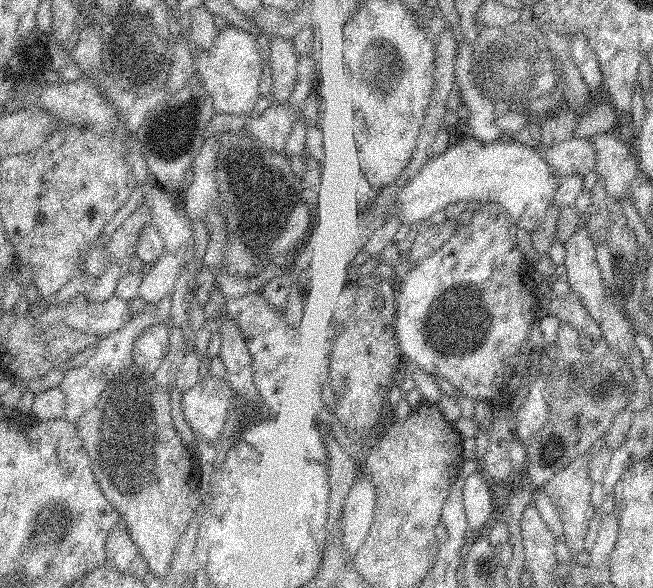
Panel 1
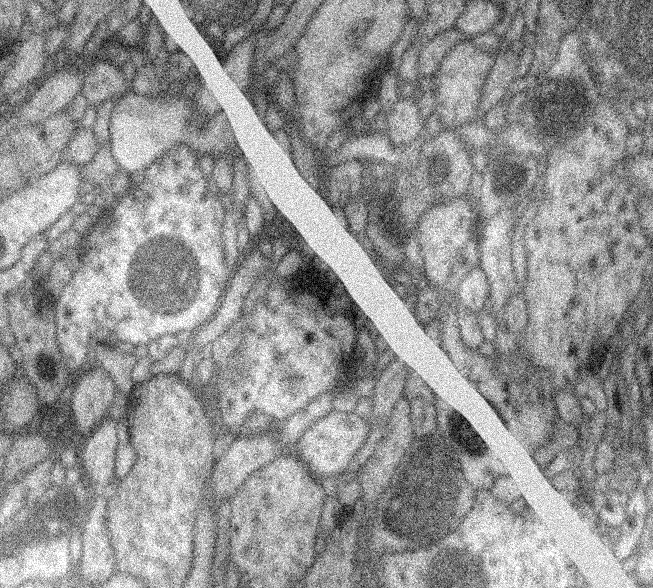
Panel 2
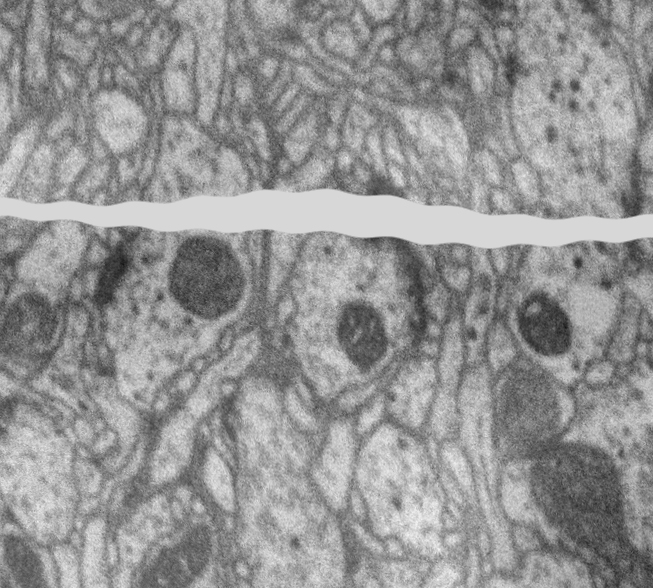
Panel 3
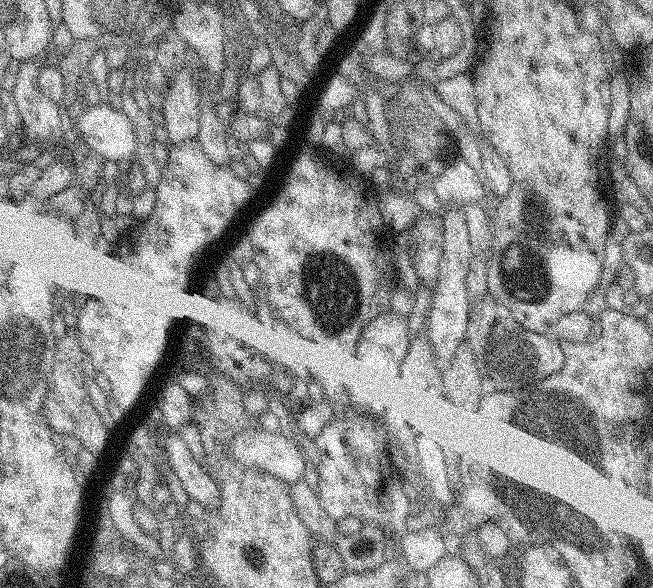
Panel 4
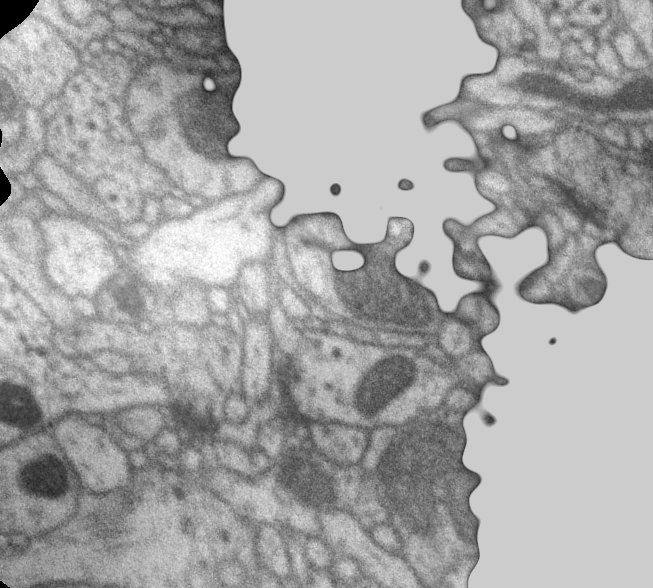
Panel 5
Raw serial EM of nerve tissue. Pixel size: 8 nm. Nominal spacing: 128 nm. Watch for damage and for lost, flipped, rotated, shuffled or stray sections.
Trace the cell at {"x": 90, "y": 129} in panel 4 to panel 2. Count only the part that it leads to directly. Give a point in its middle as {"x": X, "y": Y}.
{"x": 142, "y": 129}

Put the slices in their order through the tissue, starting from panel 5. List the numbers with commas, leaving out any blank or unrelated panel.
5, 1, 2, 3, 4

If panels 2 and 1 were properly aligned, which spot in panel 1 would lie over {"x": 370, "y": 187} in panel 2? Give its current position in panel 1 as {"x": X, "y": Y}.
{"x": 291, "y": 195}

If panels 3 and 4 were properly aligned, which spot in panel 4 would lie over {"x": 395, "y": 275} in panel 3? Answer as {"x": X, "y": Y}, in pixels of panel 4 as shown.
{"x": 362, "y": 222}

